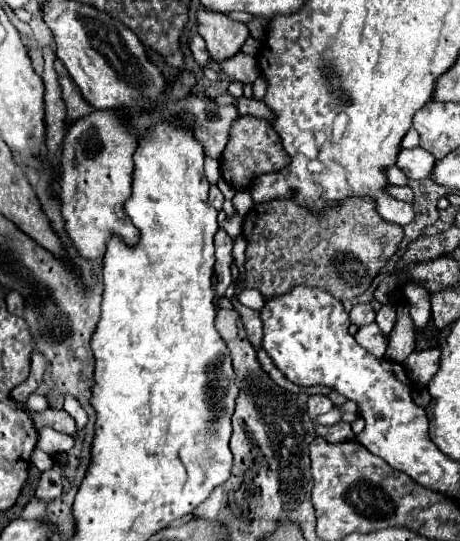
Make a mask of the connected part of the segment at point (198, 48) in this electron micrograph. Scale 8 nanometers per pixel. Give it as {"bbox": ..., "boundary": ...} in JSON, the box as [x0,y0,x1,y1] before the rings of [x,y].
{"bbox":[189,35,209,65],"boundary":[[[195,35],[195,37],[191,39],[189,49],[191,49],[191,53],[193,53],[193,57],[195,57],[195,61],[197,61],[199,65],[207,65],[207,61],[209,61],[209,51],[207,51],[205,41],[203,41],[201,35]]]}

